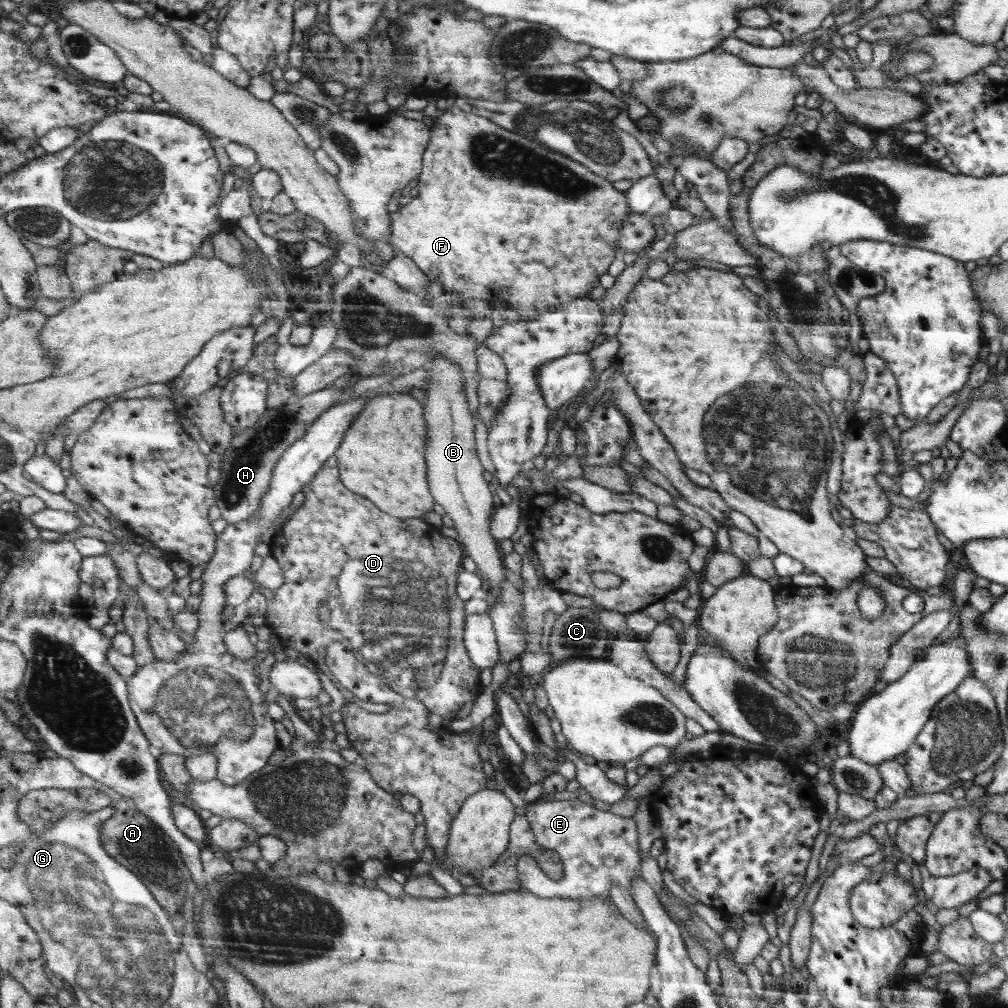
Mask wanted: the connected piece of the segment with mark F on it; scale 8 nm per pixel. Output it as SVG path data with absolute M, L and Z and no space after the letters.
M456 105L444 110L444 113L440 114L431 126L430 140L423 154L422 170L418 179L418 195L408 204L399 206L396 212L389 214L390 247L411 258L416 263L416 267L424 272L431 282L442 283L444 293L458 294L468 299L502 298L512 309L520 313L521 318L534 319L556 305L569 303L578 297L586 297L590 290L594 290L600 284L600 276L606 272L606 268L612 264L616 256L620 228L629 218L626 198L620 194L620 191L614 190L610 186L611 182L608 182L605 177L598 176L598 173L564 153L542 145L540 141L504 129L485 117L477 116L474 112L464 112L456 108Z

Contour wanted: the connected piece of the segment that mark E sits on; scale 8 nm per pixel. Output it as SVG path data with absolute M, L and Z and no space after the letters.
M579 799L540 802L540 804L534 804L533 802L533 804L526 806L525 817L530 824L536 844L546 848L545 850L554 850L564 864L564 875L556 881L548 878L533 857L530 855L520 856L518 862L516 862L518 881L528 890L528 893L534 893L539 897L562 897L574 900L577 898L604 897L612 907L617 907L610 900L610 887L614 883L618 883L620 887L624 887L628 893L632 894L630 883L640 873L640 868L638 868L640 866L639 837L636 836L637 825L632 818L621 817L610 812L606 807L585 803Z

